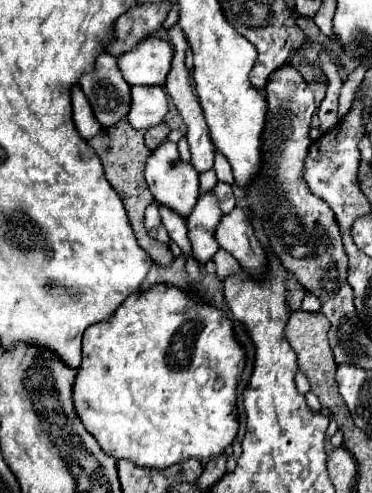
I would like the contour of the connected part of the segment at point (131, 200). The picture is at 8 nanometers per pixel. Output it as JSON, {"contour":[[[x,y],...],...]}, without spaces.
{"contour":[[[121,119],[121,123],[115,123],[113,127],[103,127],[93,139],[89,139],[89,145],[95,149],[95,153],[99,155],[103,167],[105,167],[105,177],[107,181],[111,183],[111,187],[121,195],[125,207],[127,207],[127,213],[129,213],[129,221],[131,221],[131,227],[137,235],[137,241],[139,245],[153,257],[153,263],[161,265],[161,267],[167,267],[171,265],[173,261],[173,255],[169,251],[169,247],[163,247],[163,243],[151,239],[143,227],[143,213],[145,213],[145,207],[153,201],[153,195],[149,195],[149,187],[145,183],[145,177],[143,177],[143,169],[145,169],[145,161],[147,157],[151,155],[151,151],[145,147],[143,143],[143,137],[145,137],[145,131],[137,131],[129,125],[127,119]]]}

